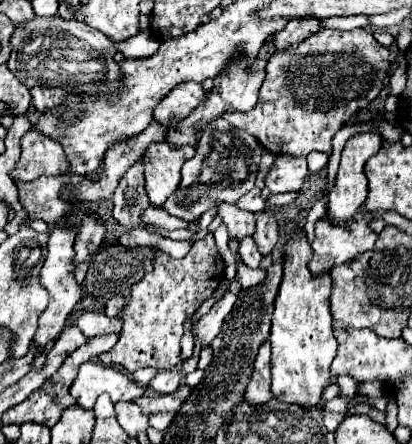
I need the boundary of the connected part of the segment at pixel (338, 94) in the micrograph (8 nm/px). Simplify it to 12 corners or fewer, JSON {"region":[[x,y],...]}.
{"region":[[325,28],[223,118],[271,154],[331,154],[381,92],[389,48]]}

